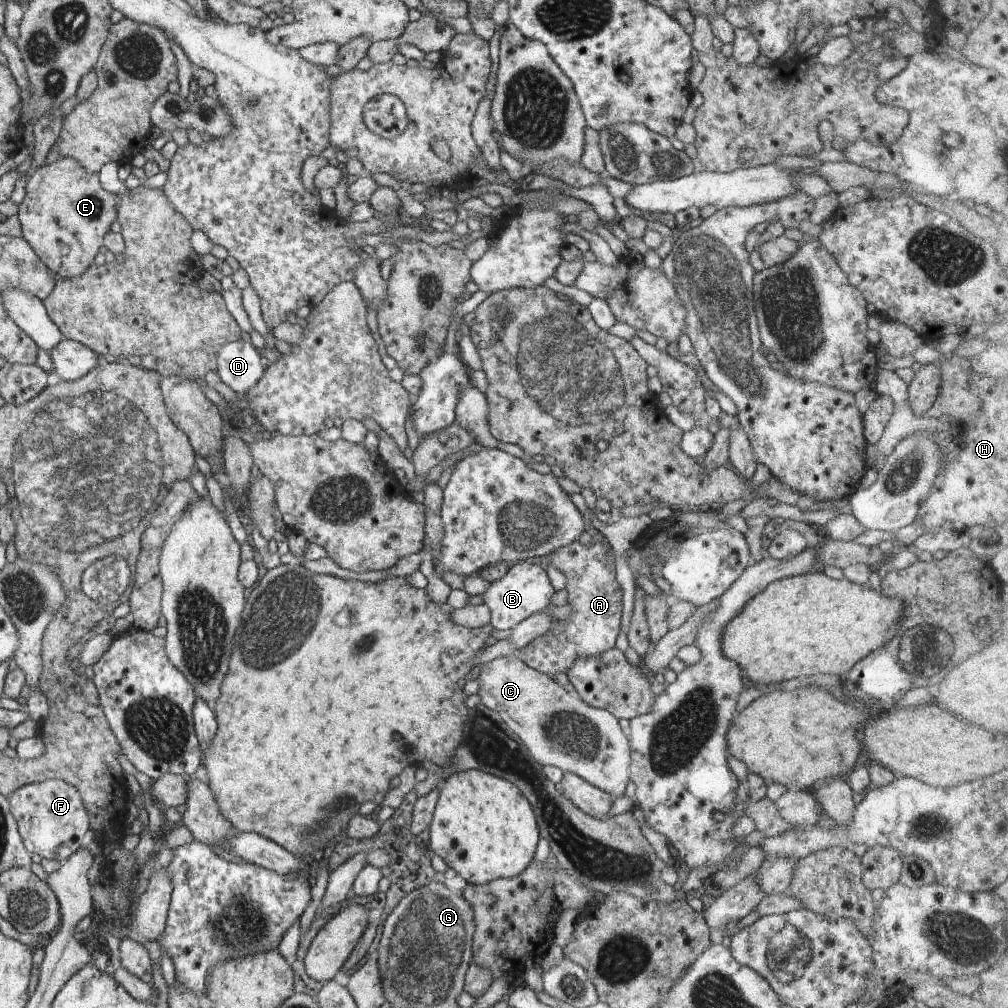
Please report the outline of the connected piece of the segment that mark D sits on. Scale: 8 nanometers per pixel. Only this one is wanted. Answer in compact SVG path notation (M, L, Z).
M238 340L222 344L217 355L217 374L239 396L253 388L262 378L265 368L261 364L261 356L252 343Z

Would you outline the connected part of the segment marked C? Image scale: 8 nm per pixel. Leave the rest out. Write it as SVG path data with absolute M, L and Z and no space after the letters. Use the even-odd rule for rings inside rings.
M518 654L489 661L478 676L480 702L502 718L517 736L548 740L558 756L572 760L578 768L570 772L614 798L626 792L631 781L632 750L619 720L604 709L597 709L570 696L554 679L527 666Z

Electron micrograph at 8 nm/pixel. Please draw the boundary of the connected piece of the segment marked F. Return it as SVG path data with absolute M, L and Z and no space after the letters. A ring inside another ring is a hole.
M51 779L40 783L26 784L18 788L18 791L12 792L8 800L10 814L16 820L22 842L31 855L37 853L41 857L54 859L62 864L72 858L79 849L87 848L88 841L94 834L89 808L85 807L81 792L78 792L78 789L66 781Z

